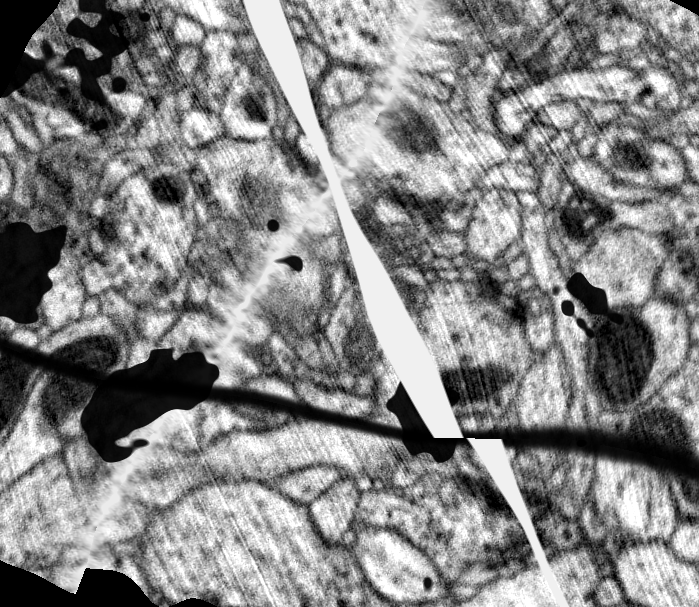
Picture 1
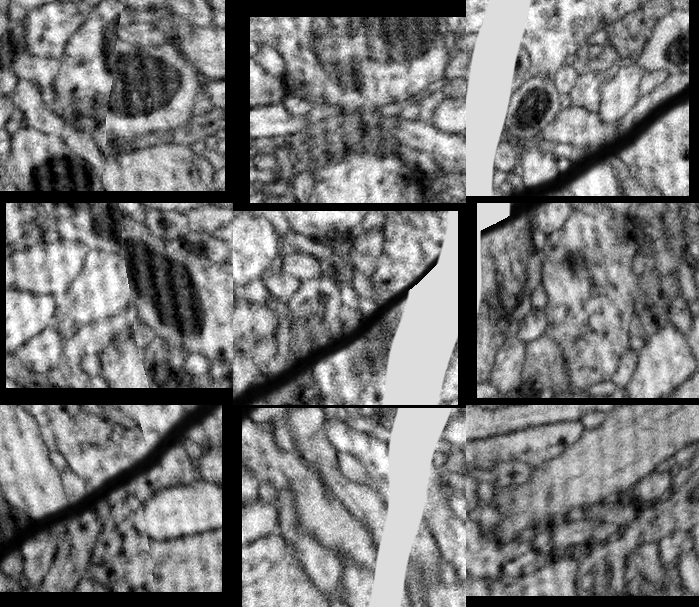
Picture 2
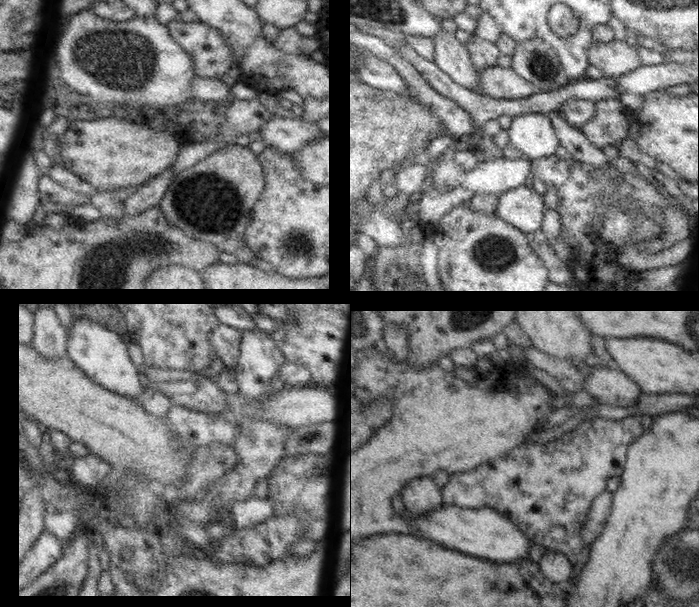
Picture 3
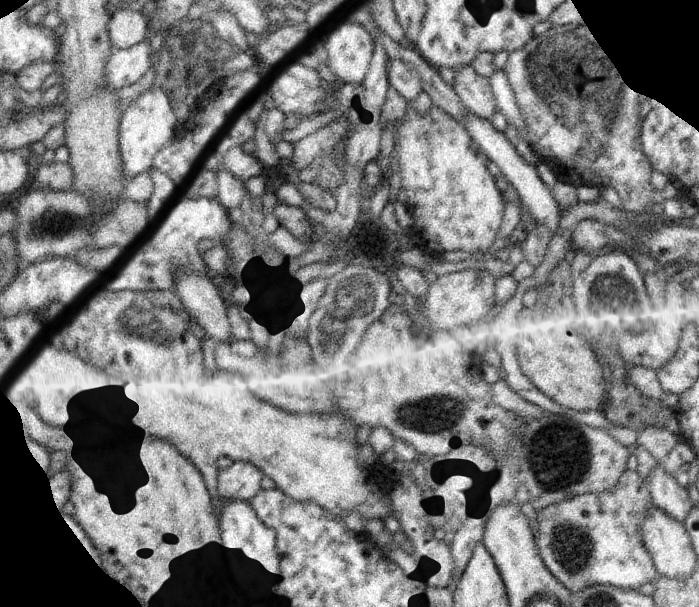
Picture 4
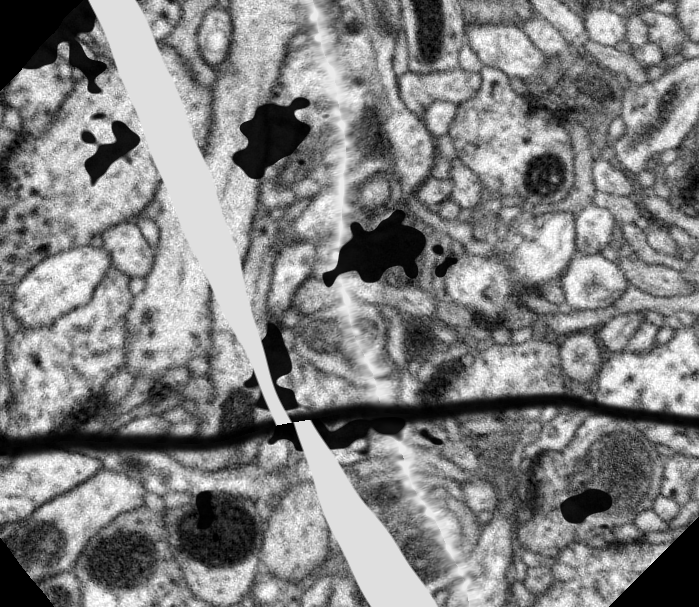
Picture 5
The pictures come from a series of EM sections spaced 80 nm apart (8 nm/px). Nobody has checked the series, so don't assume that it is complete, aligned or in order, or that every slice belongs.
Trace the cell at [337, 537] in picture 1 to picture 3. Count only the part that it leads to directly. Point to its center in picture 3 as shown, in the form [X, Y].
[421, 495]

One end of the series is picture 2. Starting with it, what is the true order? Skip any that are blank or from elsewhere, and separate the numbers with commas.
2, 3, 4, 5, 1

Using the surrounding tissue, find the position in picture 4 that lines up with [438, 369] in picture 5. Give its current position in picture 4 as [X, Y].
[406, 232]

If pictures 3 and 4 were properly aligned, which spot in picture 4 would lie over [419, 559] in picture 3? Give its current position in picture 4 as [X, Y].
[190, 506]

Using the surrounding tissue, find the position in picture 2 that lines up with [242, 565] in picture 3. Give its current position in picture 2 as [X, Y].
[503, 573]

